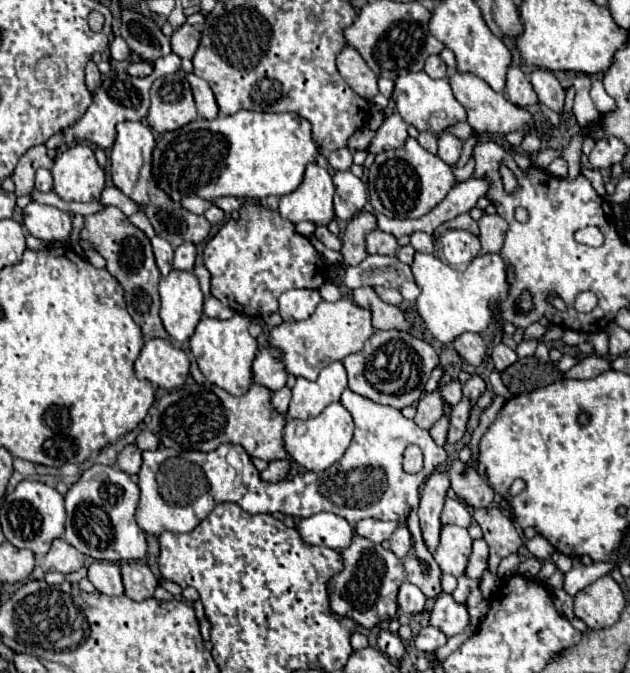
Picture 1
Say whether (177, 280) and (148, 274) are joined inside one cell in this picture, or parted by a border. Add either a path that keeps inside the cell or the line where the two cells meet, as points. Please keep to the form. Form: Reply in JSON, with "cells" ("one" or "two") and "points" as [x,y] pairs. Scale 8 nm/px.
{"cells":"two","points":[[161,277],[158,287],[161,297],[159,316],[164,329],[166,329],[171,337],[171,341]]}

